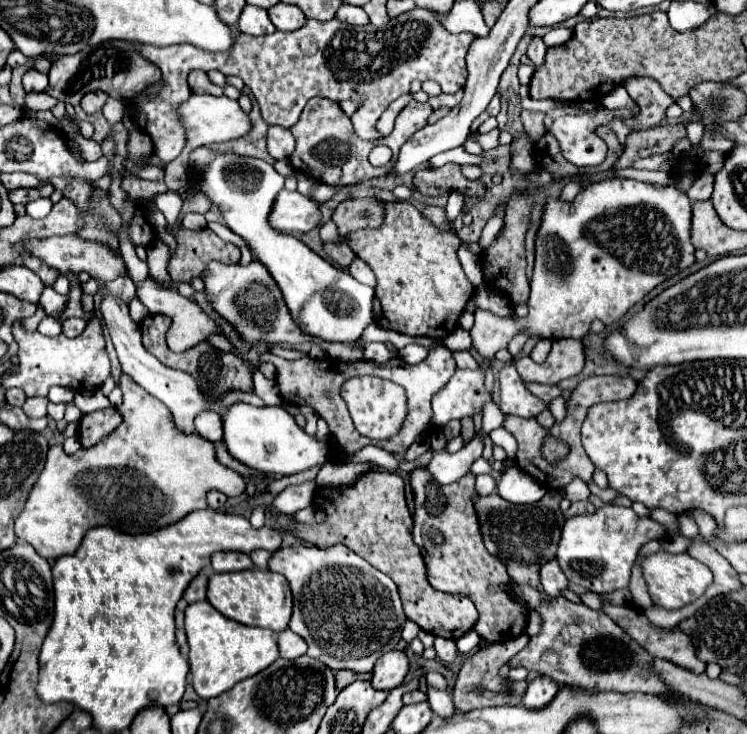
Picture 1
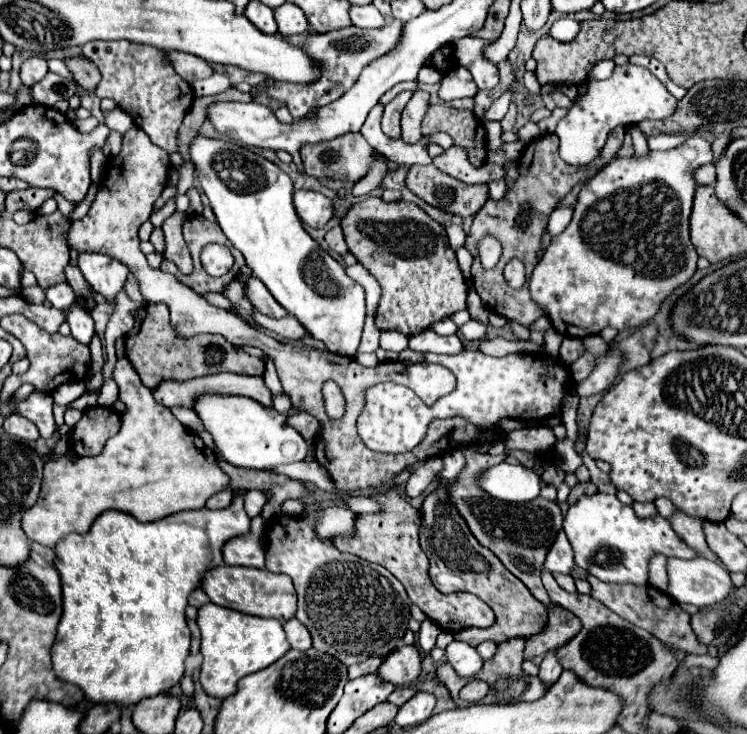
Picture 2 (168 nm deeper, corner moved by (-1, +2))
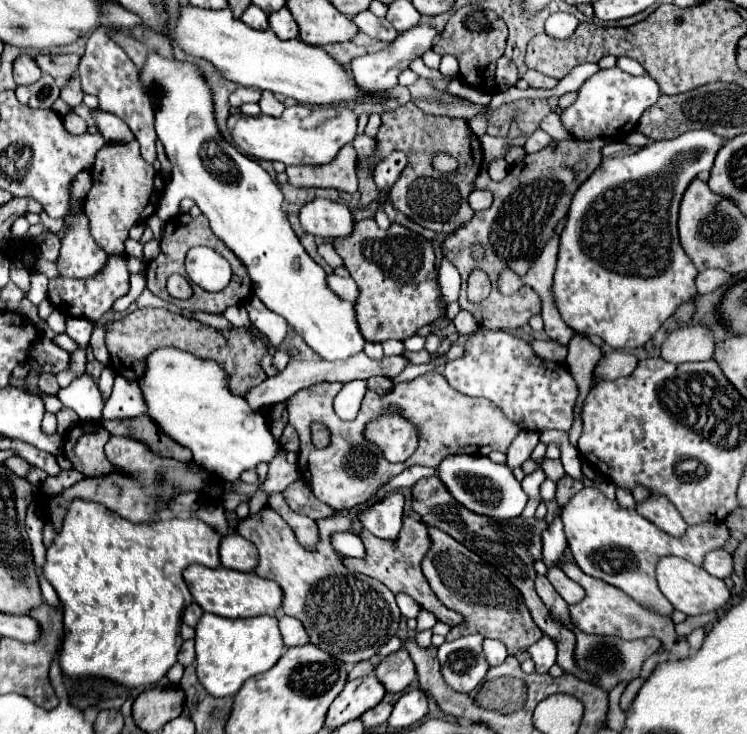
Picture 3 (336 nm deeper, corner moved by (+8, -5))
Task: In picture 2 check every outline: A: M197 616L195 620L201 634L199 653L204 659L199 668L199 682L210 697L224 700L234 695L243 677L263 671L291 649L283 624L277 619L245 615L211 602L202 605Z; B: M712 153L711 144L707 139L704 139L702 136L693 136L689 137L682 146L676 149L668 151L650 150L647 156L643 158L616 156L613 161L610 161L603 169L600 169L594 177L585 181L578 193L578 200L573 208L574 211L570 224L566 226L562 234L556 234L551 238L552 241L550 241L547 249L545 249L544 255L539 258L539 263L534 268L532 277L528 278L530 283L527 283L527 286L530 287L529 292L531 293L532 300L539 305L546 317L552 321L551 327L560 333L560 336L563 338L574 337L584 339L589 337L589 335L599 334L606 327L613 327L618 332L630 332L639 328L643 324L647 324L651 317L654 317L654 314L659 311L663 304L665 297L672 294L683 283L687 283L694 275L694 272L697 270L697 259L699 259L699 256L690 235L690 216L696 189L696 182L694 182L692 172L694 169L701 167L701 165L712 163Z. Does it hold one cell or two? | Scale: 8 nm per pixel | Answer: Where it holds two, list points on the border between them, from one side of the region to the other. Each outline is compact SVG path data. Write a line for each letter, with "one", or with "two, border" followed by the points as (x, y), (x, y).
A: one
B: one

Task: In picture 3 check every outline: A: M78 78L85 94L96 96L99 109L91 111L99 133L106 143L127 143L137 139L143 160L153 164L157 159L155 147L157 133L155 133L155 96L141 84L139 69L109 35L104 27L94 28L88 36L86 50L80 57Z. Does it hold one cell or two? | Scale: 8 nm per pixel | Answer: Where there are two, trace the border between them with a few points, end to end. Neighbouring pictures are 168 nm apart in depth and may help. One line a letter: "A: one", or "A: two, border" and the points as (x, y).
A: two, border (99, 109), (114, 113), (136, 138)

